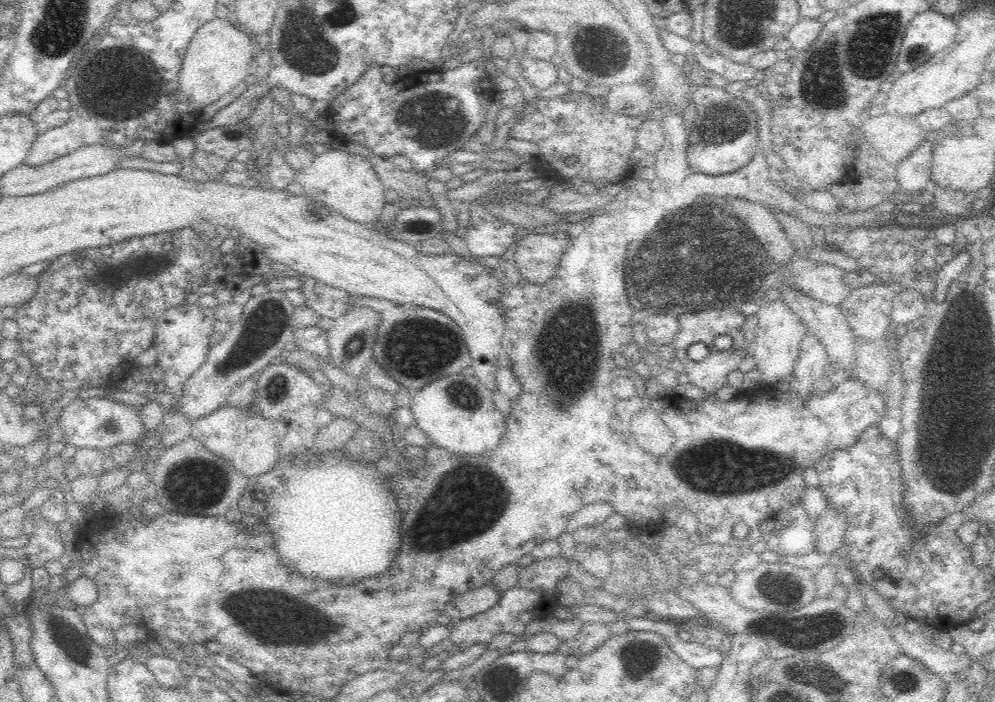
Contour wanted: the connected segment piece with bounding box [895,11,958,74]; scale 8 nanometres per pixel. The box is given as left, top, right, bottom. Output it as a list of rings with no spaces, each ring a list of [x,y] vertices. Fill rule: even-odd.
[[[935,11],[918,14],[906,30],[896,71],[910,72],[951,46],[957,34],[957,20]]]

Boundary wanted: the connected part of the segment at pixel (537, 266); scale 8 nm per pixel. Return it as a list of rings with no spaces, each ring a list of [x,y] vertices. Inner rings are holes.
[[[525,227],[515,243],[514,262],[524,280],[532,284],[548,282],[571,238],[567,232],[534,234]]]

